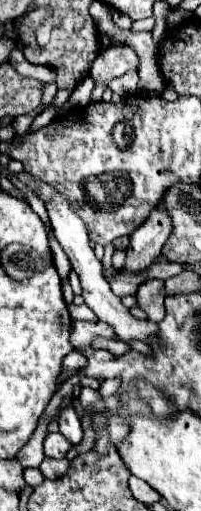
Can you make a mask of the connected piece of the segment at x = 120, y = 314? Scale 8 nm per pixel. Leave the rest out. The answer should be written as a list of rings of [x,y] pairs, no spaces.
[[[22,173],[20,179],[22,179],[32,191],[38,189],[36,195],[40,195],[40,199],[46,203],[46,209],[48,209],[48,215],[50,215],[50,221],[52,221],[52,229],[54,229],[54,237],[56,237],[56,241],[60,243],[60,247],[64,249],[64,253],[68,255],[68,259],[70,259],[74,271],[78,273],[80,283],[82,283],[82,291],[84,291],[82,297],[84,297],[86,305],[96,313],[96,317],[98,317],[100,321],[108,323],[108,325],[112,327],[112,331],[116,333],[116,337],[122,339],[122,341],[126,341],[126,343],[130,343],[130,341],[144,341],[144,343],[146,343],[152,335],[156,335],[158,325],[152,323],[152,321],[138,321],[136,317],[132,317],[132,313],[122,305],[120,297],[116,297],[116,295],[112,293],[112,289],[108,287],[108,281],[106,281],[104,275],[102,275],[102,263],[96,259],[94,249],[90,247],[88,231],[86,231],[82,219],[70,209],[68,199],[64,199],[64,197],[62,197],[58,191],[54,191],[50,185],[46,185],[46,183],[42,183],[42,181],[36,181],[36,179],[28,177],[26,173]]]

